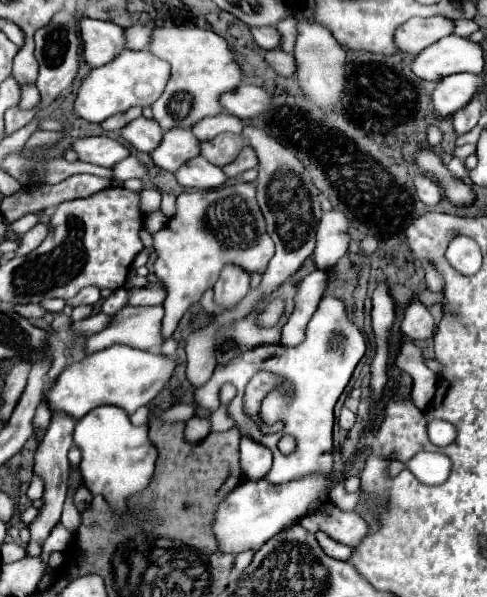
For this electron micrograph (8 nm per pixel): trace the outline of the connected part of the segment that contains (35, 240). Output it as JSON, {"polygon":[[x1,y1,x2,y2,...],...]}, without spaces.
{"polygon":[[36,224,32,229,28,230,22,238,20,238,20,246,16,250,18,256,26,256,30,254,34,248,37,248,48,234,48,226,46,224]]}

